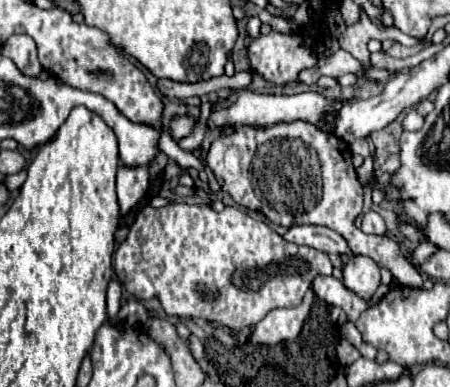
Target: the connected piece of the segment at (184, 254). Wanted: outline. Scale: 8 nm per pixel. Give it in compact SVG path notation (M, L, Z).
M168 203L160 209L148 205L136 215L126 241L114 253L114 271L136 299L156 297L170 317L206 317L242 329L262 321L272 309L296 307L316 275L332 275L332 263L326 253L286 241L236 207L216 213L206 203Z

